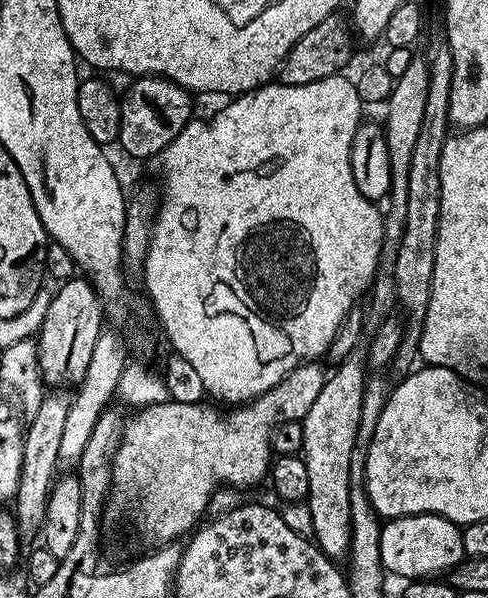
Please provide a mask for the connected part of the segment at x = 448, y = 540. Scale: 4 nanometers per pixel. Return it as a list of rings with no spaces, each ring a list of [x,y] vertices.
[[[403,515],[399,519],[388,519],[381,526],[383,570],[400,575],[403,581],[442,576],[458,567],[464,559],[460,524],[440,515]]]

